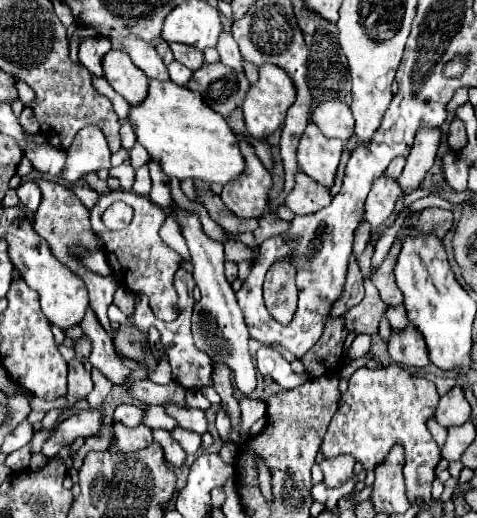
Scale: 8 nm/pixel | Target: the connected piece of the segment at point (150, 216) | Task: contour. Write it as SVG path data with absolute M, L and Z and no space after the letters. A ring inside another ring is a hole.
M117 190L107 196L101 196L97 206L91 210L91 226L93 226L95 234L103 236L103 240L105 240L105 254L107 254L107 260L111 264L111 270L113 270L113 276L117 278L117 282L123 284L125 290L147 294L152 310L157 313L157 318L165 322L172 322L179 316L177 292L173 288L173 274L177 272L177 268L181 266L183 260L175 250L171 250L159 238L157 232L159 232L163 220L165 220L163 210L157 208L149 198L137 196L137 194L125 192L125 190ZM113 202L125 202L135 210L135 218L127 226L127 230L113 232L113 230L105 228L105 224L101 220L103 212Z

